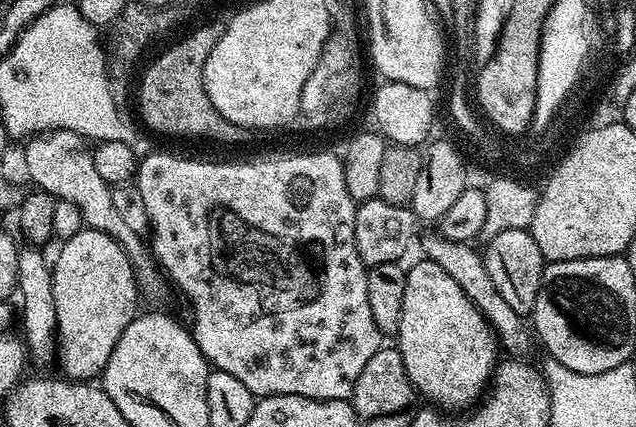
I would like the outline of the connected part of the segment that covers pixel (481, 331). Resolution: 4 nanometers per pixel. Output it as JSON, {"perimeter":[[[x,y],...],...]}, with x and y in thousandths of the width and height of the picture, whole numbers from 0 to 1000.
{"perimeter":[[[676,609],[664,611],[665,614],[653,614],[648,623],[642,621],[638,625],[640,651],[637,656],[635,703],[631,712],[629,759],[624,775],[624,789],[627,789],[627,801],[624,799],[624,817],[631,824],[631,834],[637,843],[637,871],[643,871],[643,890],[660,925],[667,923],[668,930],[679,932],[679,937],[684,939],[679,944],[689,946],[697,956],[731,956],[736,953],[731,948],[737,941],[742,939],[741,944],[745,944],[748,934],[755,930],[755,923],[761,916],[763,902],[767,897],[767,890],[781,855],[781,836],[778,838],[781,794],[772,763],[761,752],[759,735],[742,714],[737,698],[731,693],[731,684],[725,684],[725,665],[719,665],[719,656],[712,656],[712,646],[706,646],[706,637],[695,632],[687,616]]]}

